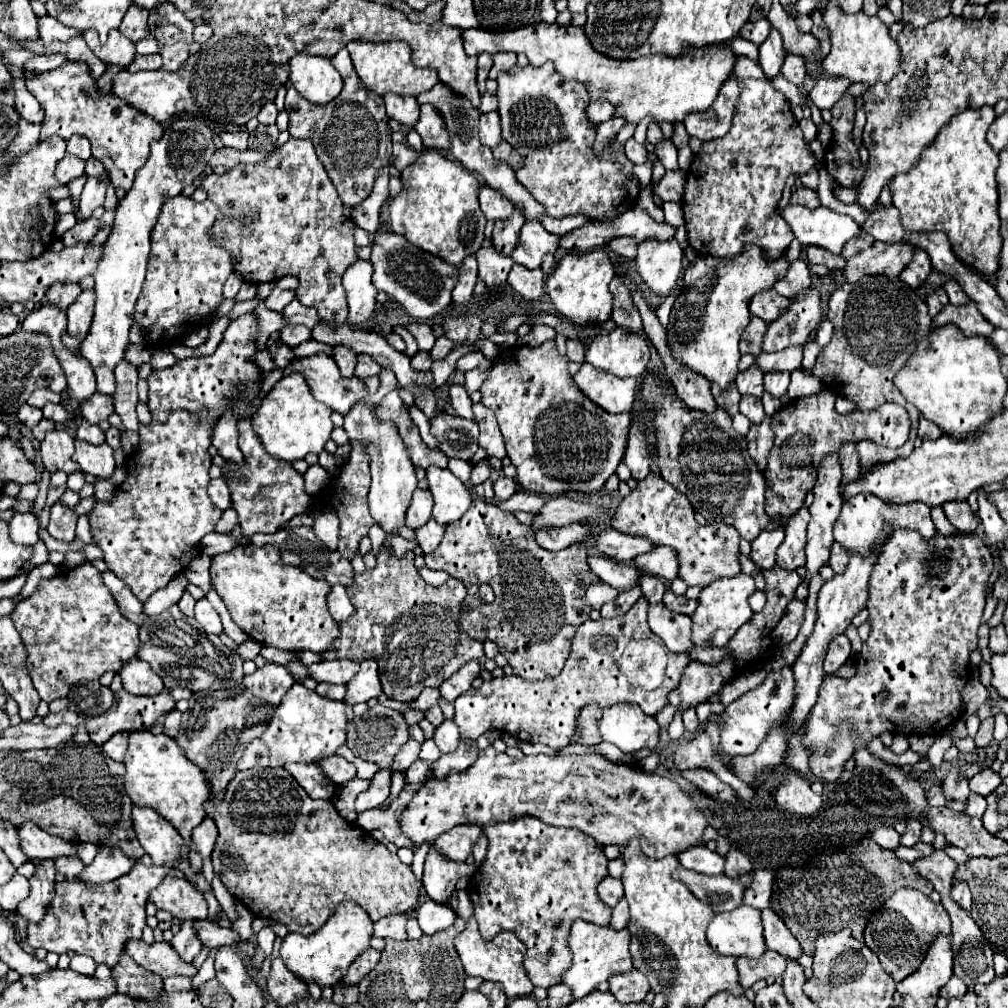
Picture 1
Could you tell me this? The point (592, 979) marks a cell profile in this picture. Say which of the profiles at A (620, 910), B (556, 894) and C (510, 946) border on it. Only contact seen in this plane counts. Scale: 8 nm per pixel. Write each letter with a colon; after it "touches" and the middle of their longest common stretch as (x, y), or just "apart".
A: touches (616, 929)
B: touches (567, 943)
C: apart

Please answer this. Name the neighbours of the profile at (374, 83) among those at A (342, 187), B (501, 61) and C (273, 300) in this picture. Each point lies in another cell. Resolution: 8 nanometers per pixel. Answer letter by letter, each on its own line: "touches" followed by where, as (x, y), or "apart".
A: touches (365, 83)
B: apart
C: apart

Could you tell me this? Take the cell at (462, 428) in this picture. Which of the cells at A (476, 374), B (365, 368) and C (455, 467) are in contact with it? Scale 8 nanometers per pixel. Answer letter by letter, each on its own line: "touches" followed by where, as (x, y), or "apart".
A: apart
B: apart
C: touches (458, 458)

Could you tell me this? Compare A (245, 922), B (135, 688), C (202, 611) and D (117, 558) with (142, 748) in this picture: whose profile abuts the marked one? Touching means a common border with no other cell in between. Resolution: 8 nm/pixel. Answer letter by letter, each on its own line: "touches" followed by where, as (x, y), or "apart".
A: apart
B: apart
C: apart
D: apart

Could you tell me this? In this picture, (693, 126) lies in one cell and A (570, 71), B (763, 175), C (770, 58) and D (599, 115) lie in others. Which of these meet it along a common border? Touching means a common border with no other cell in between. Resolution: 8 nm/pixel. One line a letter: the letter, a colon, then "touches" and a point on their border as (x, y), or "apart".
A: touches (711, 103)
B: touches (734, 110)
C: apart
D: apart

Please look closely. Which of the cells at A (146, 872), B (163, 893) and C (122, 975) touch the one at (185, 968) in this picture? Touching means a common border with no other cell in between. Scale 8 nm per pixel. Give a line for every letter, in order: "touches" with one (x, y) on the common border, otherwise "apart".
A: touches (128, 941)
B: apart
C: touches (142, 966)

